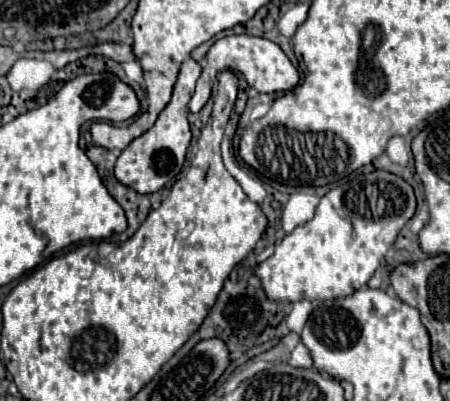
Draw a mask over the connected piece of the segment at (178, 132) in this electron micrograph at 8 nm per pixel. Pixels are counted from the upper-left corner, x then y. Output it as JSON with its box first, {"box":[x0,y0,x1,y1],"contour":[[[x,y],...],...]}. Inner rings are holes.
{"box":[114,58,202,194],"contour":[[[188,58],[182,64],[178,80],[174,84],[172,100],[168,102],[168,106],[160,112],[154,126],[142,136],[138,136],[134,142],[130,142],[130,146],[126,146],[126,150],[122,150],[122,154],[118,156],[114,164],[114,176],[120,184],[140,194],[154,194],[180,174],[184,158],[186,158],[186,150],[192,138],[190,124],[188,124],[188,102],[194,94],[194,86],[196,86],[196,80],[200,78],[200,72],[202,72],[200,64],[192,58]]]}

